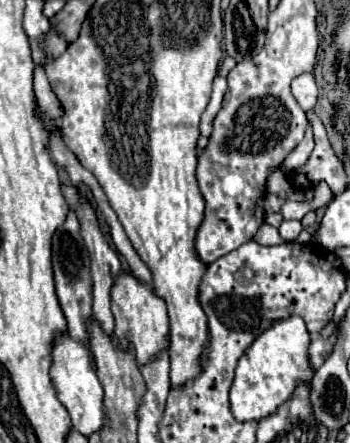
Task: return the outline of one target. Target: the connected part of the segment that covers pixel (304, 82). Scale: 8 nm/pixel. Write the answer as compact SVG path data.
M301 73L299 77L293 79L291 83L293 89L293 97L297 99L297 103L301 105L303 111L311 111L317 103L317 85L311 73Z

